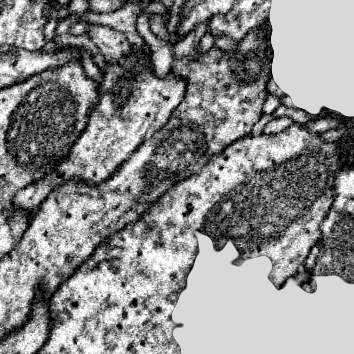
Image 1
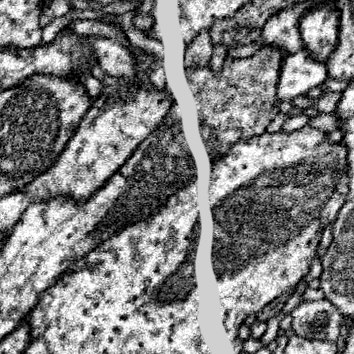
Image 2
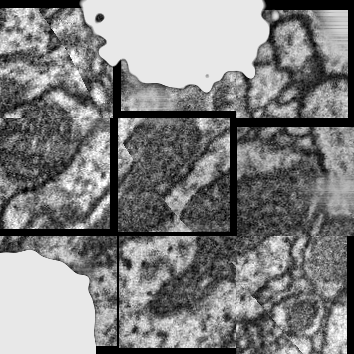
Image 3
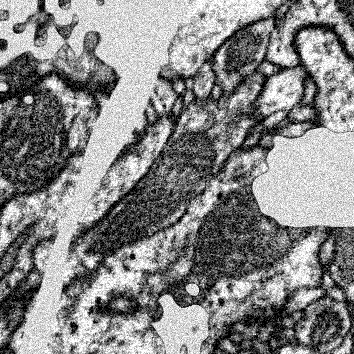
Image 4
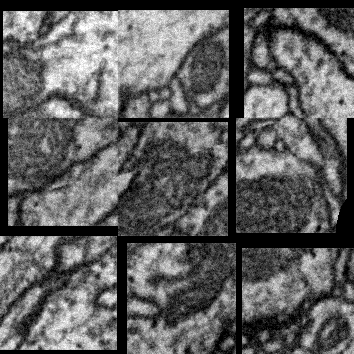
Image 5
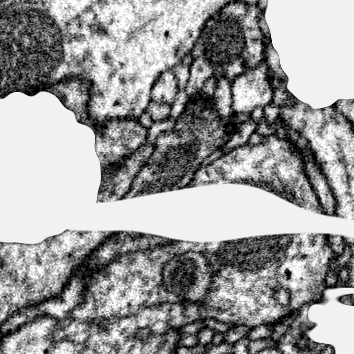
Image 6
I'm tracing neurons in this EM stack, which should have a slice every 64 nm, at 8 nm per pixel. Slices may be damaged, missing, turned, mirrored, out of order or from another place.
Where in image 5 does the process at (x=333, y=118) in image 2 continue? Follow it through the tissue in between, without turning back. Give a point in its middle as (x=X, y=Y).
(x=293, y=129)

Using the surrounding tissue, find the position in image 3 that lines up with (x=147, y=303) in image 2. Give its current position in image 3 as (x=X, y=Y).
(x=164, y=302)

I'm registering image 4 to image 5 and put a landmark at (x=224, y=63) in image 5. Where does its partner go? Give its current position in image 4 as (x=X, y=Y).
(x=257, y=57)

